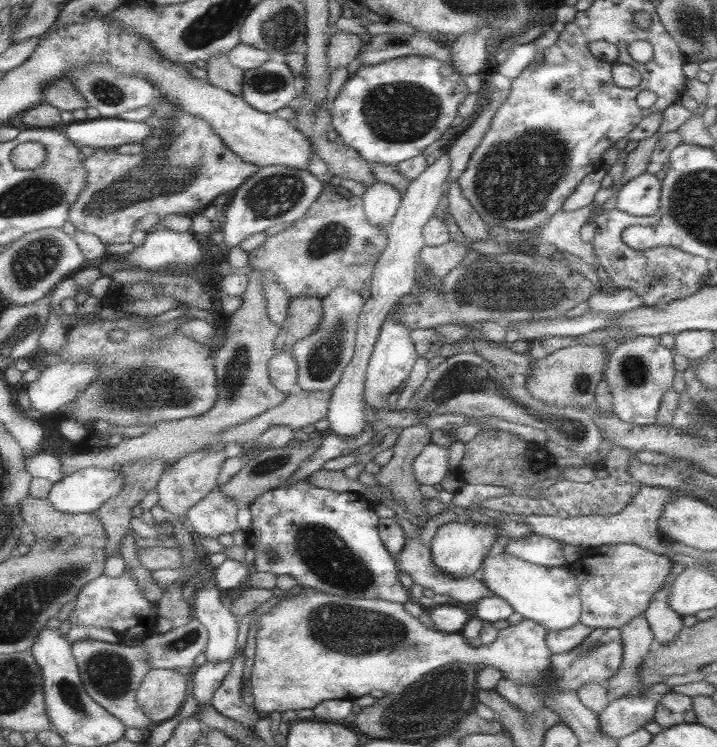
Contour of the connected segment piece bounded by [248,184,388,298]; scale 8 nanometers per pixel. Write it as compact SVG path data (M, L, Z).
M325 184L319 198L312 203L305 216L293 223L290 228L286 228L274 236L268 236L262 246L258 246L248 253L249 264L255 270L272 273L276 282L279 282L280 286L292 297L324 298L328 292L339 286L345 286L356 292L369 288L372 271L378 257L386 248L388 234L368 223L361 196L353 195L340 185Z

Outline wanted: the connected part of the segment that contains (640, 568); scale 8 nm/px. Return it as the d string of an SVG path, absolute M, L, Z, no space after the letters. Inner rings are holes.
M605 544L597 547L584 547L581 556L572 564L566 562L565 567L576 576L579 588L582 612L580 624L591 629L619 629L632 618L643 614L652 600L653 594L660 589L671 572L674 562L666 556L654 554L651 550L632 544Z

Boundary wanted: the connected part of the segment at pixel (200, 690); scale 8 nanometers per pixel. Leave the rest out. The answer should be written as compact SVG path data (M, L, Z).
M232 659L224 662L208 662L193 669L190 677L190 693L194 694L198 701L198 712L194 716L199 719L200 708L210 706L210 700L215 690L220 688L222 681L231 669Z

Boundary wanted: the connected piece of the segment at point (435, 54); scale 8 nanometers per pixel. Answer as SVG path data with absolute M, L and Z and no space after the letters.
M420 31L412 35L401 33L372 35L357 54L361 66L374 66L404 56L427 56L451 64L449 50L442 44L442 39L435 39L431 34Z

